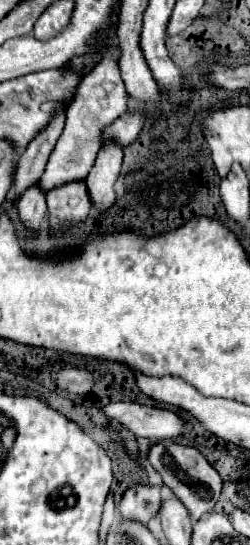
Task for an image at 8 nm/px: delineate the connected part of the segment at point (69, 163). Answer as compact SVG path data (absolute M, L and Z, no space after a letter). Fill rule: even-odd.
M113 45L111 51L107 51L103 55L99 67L95 67L95 71L89 71L87 79L83 79L83 83L79 85L79 91L75 93L73 103L67 107L67 119L65 119L63 133L47 161L45 173L39 181L41 191L51 191L63 183L87 179L87 175L95 163L95 157L99 153L101 129L107 127L109 123L113 123L113 119L123 115L127 109L127 91L125 91L121 75L119 75L117 59L119 59L119 47Z

